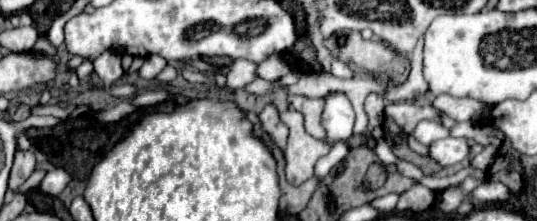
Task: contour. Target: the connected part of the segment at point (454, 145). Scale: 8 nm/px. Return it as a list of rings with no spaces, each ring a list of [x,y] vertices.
[[[446,137],[446,139],[440,139],[440,141],[434,141],[430,145],[430,157],[440,163],[442,167],[446,165],[456,165],[456,163],[462,163],[466,157],[468,157],[468,143],[466,139],[456,139],[456,137]]]

